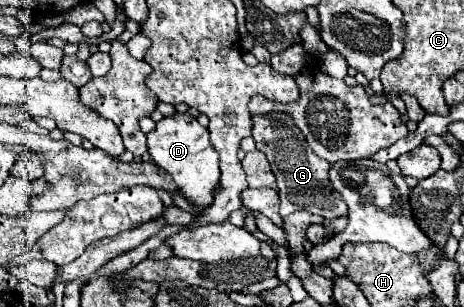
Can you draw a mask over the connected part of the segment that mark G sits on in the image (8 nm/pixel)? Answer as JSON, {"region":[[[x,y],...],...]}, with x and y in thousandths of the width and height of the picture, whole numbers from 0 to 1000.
{"region":[[[584,365],[580,378],[545,378],[545,450],[554,463],[554,482],[571,495],[584,554],[597,580],[606,704],[623,704],[640,684],[662,684],[696,710],[726,710],[748,697],[748,671],[705,586],[709,528],[670,495],[670,482],[653,456],[653,436],[644,430],[644,417],[636,417],[627,378],[610,365]]]}

